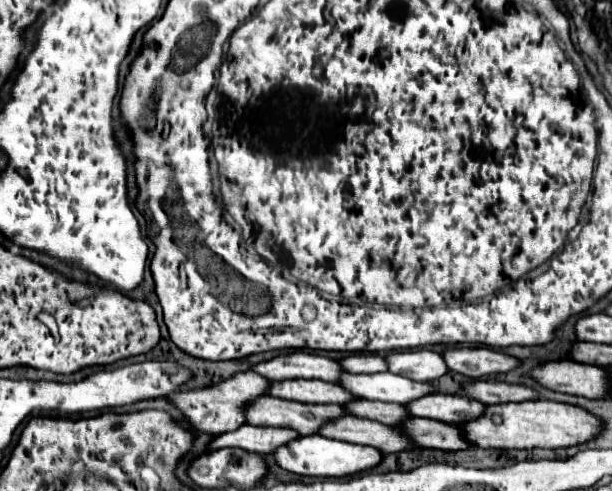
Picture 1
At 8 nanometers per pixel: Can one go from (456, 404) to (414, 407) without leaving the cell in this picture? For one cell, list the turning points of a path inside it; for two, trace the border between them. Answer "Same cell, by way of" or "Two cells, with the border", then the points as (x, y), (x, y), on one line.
Same cell, by way of (435, 412)

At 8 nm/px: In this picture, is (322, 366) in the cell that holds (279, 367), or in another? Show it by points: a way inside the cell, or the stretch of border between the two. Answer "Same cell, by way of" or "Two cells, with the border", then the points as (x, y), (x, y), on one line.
Same cell, by way of (291, 369)

